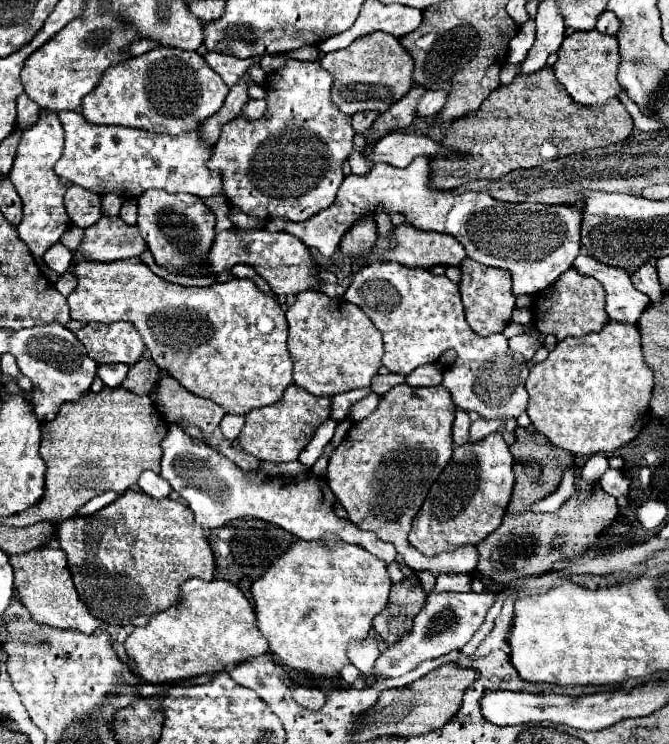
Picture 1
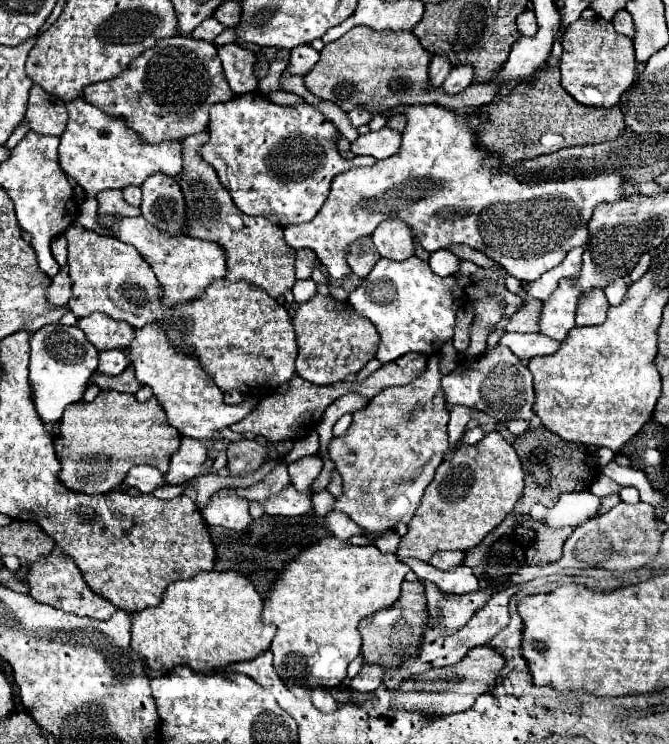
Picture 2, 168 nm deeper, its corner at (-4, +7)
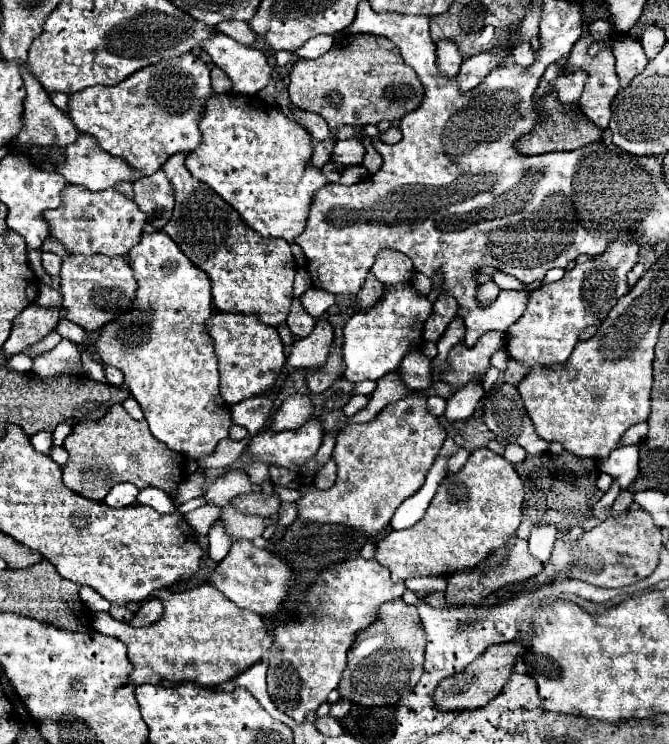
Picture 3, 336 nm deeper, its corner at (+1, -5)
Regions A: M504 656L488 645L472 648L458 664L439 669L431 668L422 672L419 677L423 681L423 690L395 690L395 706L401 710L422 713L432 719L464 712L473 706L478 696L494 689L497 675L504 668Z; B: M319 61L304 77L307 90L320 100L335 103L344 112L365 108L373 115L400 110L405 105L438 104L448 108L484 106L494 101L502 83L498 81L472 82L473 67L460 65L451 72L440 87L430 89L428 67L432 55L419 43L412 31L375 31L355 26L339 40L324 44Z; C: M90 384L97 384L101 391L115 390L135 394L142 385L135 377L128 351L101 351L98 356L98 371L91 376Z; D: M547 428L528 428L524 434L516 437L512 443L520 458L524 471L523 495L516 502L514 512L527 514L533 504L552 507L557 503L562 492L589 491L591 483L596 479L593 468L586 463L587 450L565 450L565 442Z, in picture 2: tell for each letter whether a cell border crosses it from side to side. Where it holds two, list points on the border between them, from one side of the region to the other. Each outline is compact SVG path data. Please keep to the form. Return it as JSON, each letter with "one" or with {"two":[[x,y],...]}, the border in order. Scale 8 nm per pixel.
{"A":"one","B":{"two":[[472,82],[454,94],[447,93],[439,87]]},"C":{"two":[[130,365],[115,375],[106,375],[101,371],[97,371]]},"D":"one"}

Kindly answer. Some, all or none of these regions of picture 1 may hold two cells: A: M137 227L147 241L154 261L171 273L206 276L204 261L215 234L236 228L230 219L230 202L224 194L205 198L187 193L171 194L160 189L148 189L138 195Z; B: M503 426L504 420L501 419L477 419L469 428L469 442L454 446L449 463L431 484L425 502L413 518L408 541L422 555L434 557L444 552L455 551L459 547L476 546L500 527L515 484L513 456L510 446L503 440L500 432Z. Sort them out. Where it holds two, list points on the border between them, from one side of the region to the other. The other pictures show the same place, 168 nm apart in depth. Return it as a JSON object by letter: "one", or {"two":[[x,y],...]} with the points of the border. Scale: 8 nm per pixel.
{"A":{"two":[[201,198],[200,200],[203,204],[214,215],[214,230],[216,232]]},"B":{"two":[[499,432],[491,432],[484,438],[469,442]]}}

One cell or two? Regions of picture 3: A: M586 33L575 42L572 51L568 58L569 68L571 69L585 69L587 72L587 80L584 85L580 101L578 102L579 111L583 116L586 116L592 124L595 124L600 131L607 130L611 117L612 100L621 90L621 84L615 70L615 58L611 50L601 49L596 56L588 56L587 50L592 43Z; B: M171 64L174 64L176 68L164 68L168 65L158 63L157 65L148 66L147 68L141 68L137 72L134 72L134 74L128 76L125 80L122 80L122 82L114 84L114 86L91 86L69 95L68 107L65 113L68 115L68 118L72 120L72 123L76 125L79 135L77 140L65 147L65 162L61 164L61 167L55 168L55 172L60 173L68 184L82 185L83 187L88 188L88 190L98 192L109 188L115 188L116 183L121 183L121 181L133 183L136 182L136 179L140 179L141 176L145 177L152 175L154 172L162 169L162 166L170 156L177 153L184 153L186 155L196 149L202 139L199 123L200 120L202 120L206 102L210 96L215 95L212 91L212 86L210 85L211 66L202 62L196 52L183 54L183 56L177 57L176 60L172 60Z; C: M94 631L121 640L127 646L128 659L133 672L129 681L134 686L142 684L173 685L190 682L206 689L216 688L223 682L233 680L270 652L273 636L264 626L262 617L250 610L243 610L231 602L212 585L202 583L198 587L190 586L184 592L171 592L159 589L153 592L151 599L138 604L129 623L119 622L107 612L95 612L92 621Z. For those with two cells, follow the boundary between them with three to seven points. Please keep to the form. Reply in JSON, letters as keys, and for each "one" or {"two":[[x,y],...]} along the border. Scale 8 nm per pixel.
{"A":"one","B":{"two":[[79,133],[88,134],[100,148],[115,157],[121,157],[142,175]]},"C":{"two":[[153,597],[162,602],[163,610],[159,618],[142,626],[128,623]]}}

